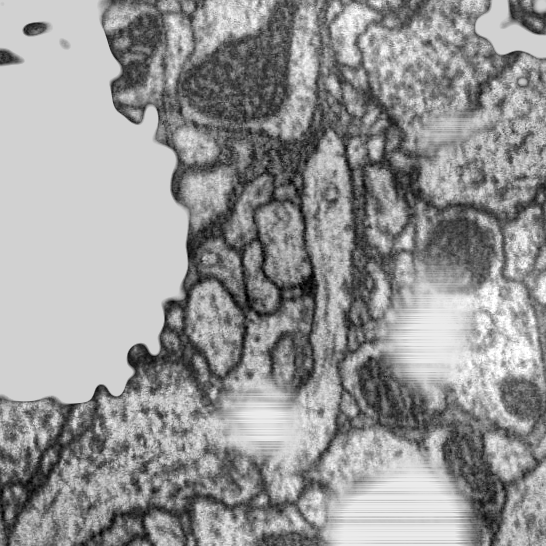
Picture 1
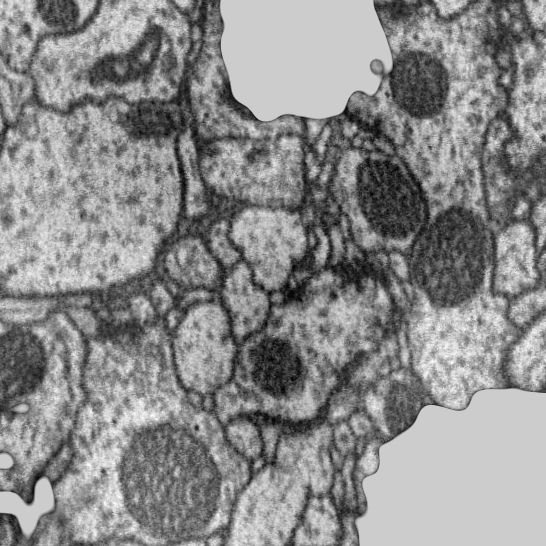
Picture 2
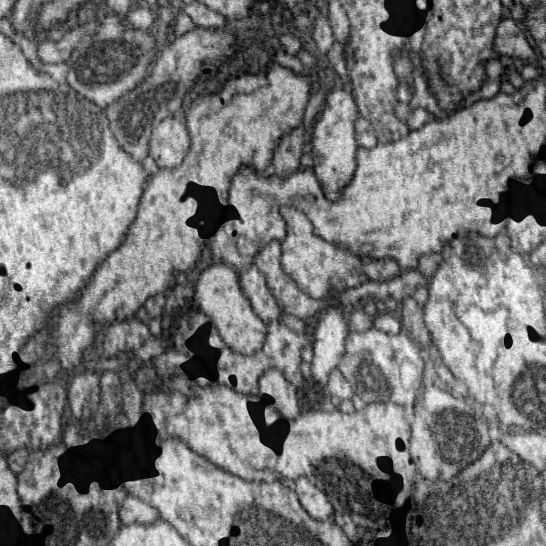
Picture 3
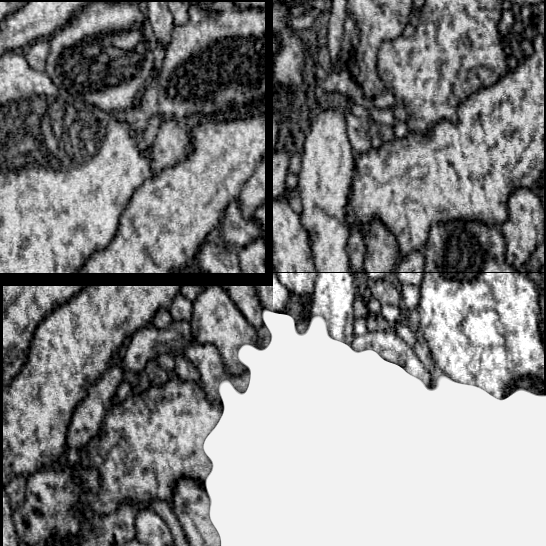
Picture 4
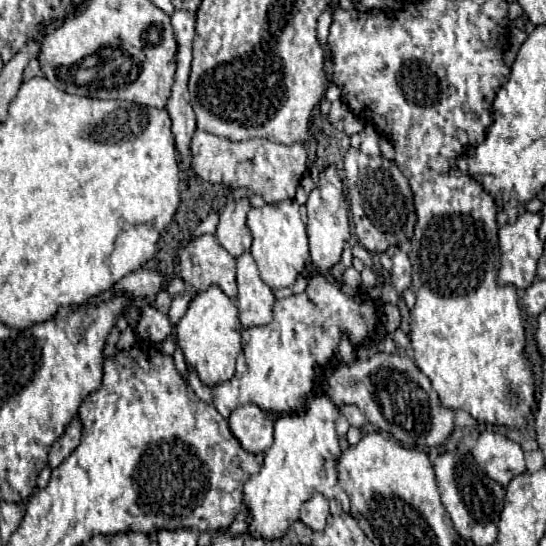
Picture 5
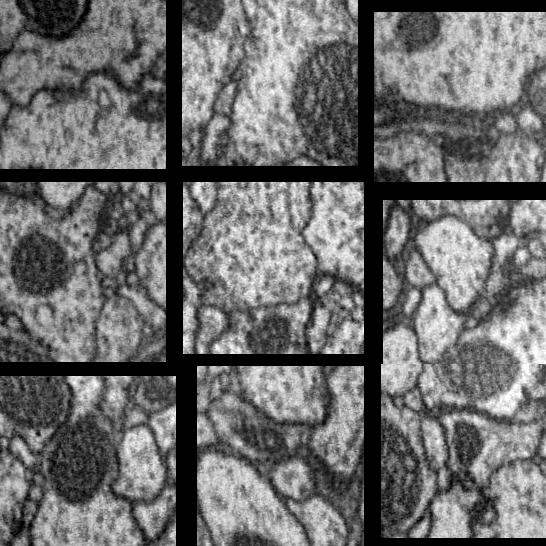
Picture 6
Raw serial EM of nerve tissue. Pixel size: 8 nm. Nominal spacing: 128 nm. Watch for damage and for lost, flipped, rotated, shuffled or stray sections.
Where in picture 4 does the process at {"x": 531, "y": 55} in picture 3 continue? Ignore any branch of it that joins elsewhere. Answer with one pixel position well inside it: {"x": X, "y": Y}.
{"x": 507, "y": 21}

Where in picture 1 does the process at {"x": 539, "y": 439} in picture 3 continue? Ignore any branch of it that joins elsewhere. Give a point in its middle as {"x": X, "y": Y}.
{"x": 510, "y": 458}

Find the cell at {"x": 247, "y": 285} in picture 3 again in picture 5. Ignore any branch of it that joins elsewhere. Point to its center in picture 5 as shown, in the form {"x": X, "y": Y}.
{"x": 204, "y": 262}

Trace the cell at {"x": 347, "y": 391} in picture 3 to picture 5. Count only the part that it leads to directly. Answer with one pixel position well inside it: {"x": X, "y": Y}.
{"x": 356, "y": 418}

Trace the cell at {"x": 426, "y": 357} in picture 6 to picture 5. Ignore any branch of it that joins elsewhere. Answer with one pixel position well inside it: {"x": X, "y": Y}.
{"x": 257, "y": 300}

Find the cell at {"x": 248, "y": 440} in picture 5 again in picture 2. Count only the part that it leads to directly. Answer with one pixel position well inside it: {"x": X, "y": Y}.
{"x": 242, "y": 434}

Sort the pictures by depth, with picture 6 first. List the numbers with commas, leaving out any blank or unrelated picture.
6, 2, 5, 1, 4, 3

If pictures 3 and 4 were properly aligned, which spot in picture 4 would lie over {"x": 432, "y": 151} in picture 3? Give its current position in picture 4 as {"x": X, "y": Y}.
{"x": 429, "y": 150}

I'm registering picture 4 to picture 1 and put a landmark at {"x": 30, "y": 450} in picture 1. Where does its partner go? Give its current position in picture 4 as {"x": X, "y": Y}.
{"x": 33, "y": 462}

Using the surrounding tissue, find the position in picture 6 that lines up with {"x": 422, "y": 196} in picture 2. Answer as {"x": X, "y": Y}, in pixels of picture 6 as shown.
{"x": 51, "y": 389}

